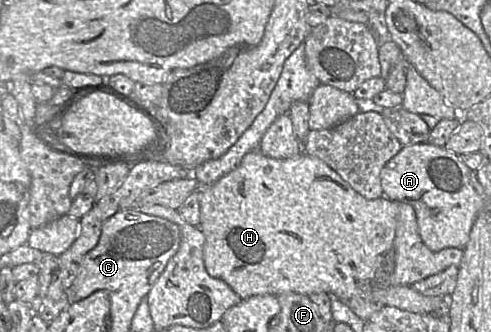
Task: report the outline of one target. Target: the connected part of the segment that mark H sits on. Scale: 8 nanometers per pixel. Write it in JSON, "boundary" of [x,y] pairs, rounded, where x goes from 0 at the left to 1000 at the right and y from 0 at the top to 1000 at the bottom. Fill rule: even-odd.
{"boundary":[[[525,449],[505,461],[497,470],[491,491],[483,506],[470,515],[466,524],[458,527],[442,548],[424,563],[411,563],[411,602],[409,602],[409,672],[405,687],[411,693],[418,711],[418,741],[415,741],[415,798],[424,825],[442,840],[450,840],[460,849],[489,895],[493,904],[505,901],[521,889],[570,889],[574,883],[597,880],[619,889],[633,889],[642,883],[668,883],[676,898],[688,898],[692,904],[707,904],[717,895],[737,895],[752,904],[758,880],[764,870],[790,870],[790,846],[802,813],[802,723],[807,711],[807,684],[813,651],[813,620],[811,608],[798,605],[786,593],[774,593],[766,599],[745,599],[729,578],[725,578],[705,545],[701,545],[695,530],[672,506],[662,488],[646,473],[629,470],[621,461],[613,461],[609,470],[591,479],[558,479],[536,467]]]}

